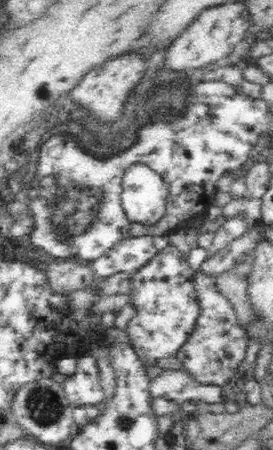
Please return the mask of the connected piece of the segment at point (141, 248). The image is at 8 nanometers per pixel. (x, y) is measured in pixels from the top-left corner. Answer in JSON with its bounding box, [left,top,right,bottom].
[91,234,169,278]

